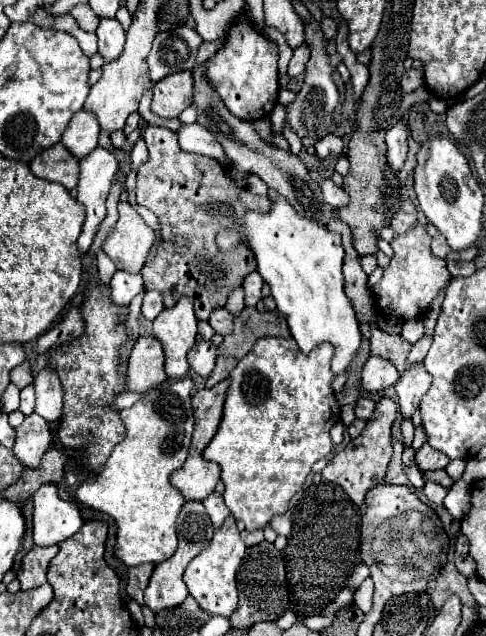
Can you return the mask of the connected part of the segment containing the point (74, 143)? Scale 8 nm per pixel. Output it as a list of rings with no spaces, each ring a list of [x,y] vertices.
[[[81,109],[71,117],[71,123],[67,125],[61,141],[77,159],[83,159],[83,155],[91,153],[97,147],[97,137],[99,137],[97,117],[91,111]]]

